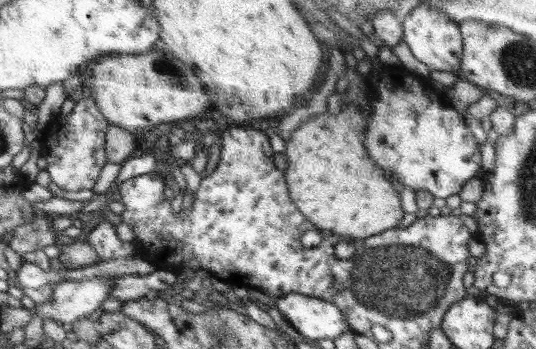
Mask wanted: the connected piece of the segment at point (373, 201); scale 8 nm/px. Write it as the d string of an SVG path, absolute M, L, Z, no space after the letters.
M347 107L345 111L327 115L326 118L327 121L322 115L313 115L308 121L301 123L285 143L287 168L284 174L289 197L297 209L313 225L317 225L318 230L329 230L343 237L367 239L371 235L398 227L405 211L401 206L399 192L393 188L389 172L375 164L363 144L367 133L365 117L355 107Z

